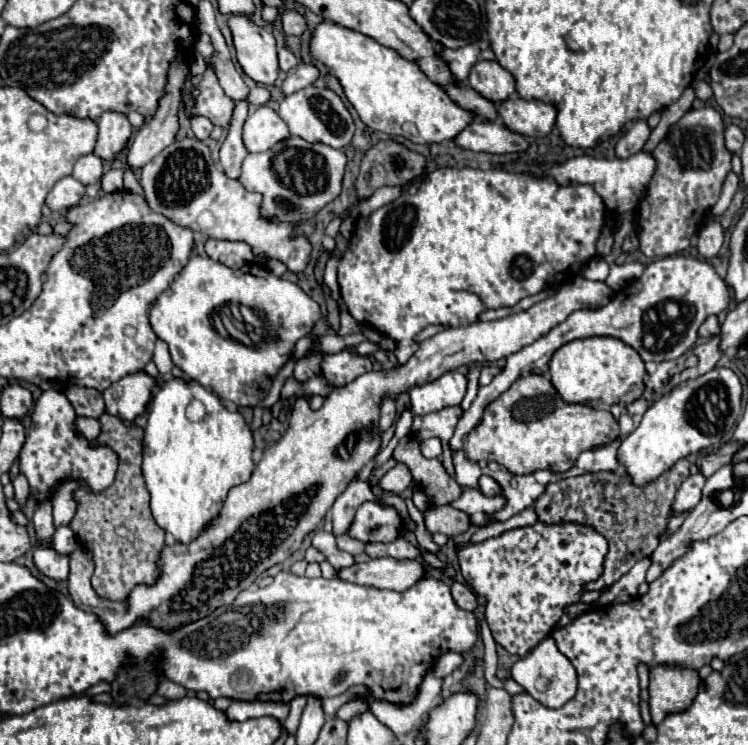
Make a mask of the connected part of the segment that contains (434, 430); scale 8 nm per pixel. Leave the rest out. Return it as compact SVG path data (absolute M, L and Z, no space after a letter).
M460 405L444 407L440 411L414 417L414 425L412 425L412 433L414 433L414 437L418 441L428 439L428 437L440 437L442 439L443 454L441 459L443 466L451 477L455 476L455 470L448 441L450 441L450 437L454 433L454 427L456 427L458 419L462 417L462 413L464 411L462 411Z

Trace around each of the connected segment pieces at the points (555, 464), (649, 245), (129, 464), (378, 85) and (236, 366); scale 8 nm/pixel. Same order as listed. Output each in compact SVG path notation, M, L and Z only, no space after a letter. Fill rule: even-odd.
M532 373L520 377L486 407L480 425L476 425L466 439L464 453L470 461L494 461L504 465L512 475L530 475L538 469L566 471L580 453L612 443L618 439L618 433L618 423L610 411L566 403L548 379Z
M706 105L702 109L690 109L668 131L668 135L656 145L656 149L652 153L654 153L654 157L658 161L658 169L656 169L656 173L654 173L650 185L648 185L648 191L646 191L644 201L640 203L640 211L638 211L640 251L646 257L668 257L672 253L680 253L680 251L686 251L690 247L690 239L696 233L700 221L704 219L708 209L714 207L714 203L720 197L724 177L732 169L730 167L732 153L728 153L728 149L724 147L724 123L722 123L722 117L710 105Z
M104 413L98 419L102 423L102 433L94 439L94 445L108 445L118 453L120 465L116 481L104 493L90 493L86 489L76 489L74 497L80 501L76 517L70 521L72 531L78 535L80 543L92 551L96 571L92 575L92 587L100 597L122 601L128 597L130 589L138 583L156 581L156 557L166 543L166 531L154 521L150 511L150 493L142 477L142 437L144 429L126 423L118 417Z
M322 21L310 37L310 53L342 83L348 101L370 129L388 133L390 137L404 137L414 143L440 143L444 139L454 139L460 129L474 119L472 113L450 101L444 89L432 83L418 65L400 57L394 49L376 43L372 37L332 21ZM404 123L416 125L418 135L404 131Z
M198 255L190 257L188 265L180 271L176 281L172 281L170 289L166 289L154 301L154 305L150 309L152 329L156 331L156 335L160 339L164 339L168 343L174 365L180 367L186 373L186 377L198 381L204 387L210 387L220 399L232 401L236 407L256 407L262 399L266 399L280 367L292 357L296 341L300 337L304 337L320 317L322 317L320 307L312 297L308 297L296 283L290 283L286 279L272 275L262 265L252 263L252 265L244 265L242 269L230 269L222 263L216 263L208 257L198 257ZM231 303L248 306L264 313L267 324L273 328L268 329L269 336L266 343L262 343L258 347L246 347L246 345L238 343L236 339L232 339L230 335L224 337L214 329L210 315L222 305Z

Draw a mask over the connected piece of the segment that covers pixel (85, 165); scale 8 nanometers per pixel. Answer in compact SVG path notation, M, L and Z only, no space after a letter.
M90 153L90 155L84 155L76 161L72 177L76 177L82 185L94 185L100 181L102 173L104 173L104 163L100 161L100 157Z

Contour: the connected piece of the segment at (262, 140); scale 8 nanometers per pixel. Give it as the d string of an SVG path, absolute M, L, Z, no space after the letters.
M258 107L254 113L250 113L244 123L244 131L242 131L244 147L250 153L268 151L272 145L288 137L290 137L290 131L286 123L270 107Z

